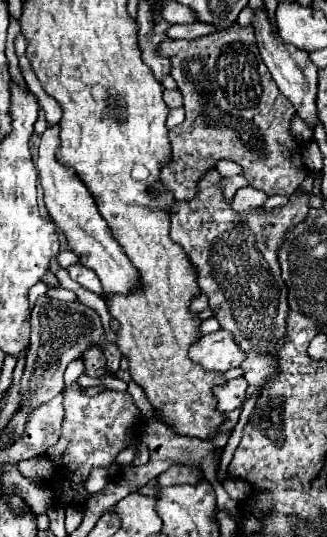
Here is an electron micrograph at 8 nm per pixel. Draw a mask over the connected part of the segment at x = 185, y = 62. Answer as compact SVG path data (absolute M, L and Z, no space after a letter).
M234 24L228 30L214 32L194 40L166 40L160 48L162 56L172 58L170 74L178 82L178 90L184 96L186 120L170 130L172 156L170 162L162 166L160 178L162 184L174 194L174 198L192 198L196 194L196 182L200 180L204 168L212 168L218 160L230 158L244 168L244 176L250 180L250 186L266 192L266 194L282 194L290 196L302 184L302 180L310 174L300 158L300 146L292 138L290 132L290 116L294 114L294 106L290 100L278 90L274 84L254 38L254 26Z

